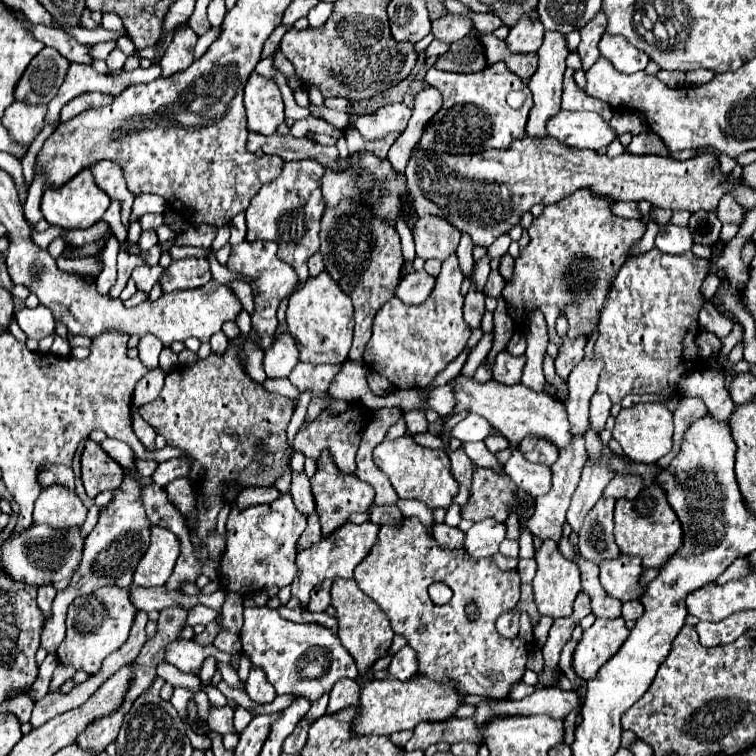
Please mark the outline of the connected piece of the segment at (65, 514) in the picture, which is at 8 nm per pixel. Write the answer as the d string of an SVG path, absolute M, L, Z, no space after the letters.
M49 486L35 502L33 520L35 524L49 524L53 528L71 530L79 528L85 522L87 508L71 490L63 490L63 486Z

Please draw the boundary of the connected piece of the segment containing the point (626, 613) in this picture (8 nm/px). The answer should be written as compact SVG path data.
M631 600L631 602L623 604L623 618L625 620L637 620L637 618L641 618L643 612L645 610L643 610L643 604L639 600Z

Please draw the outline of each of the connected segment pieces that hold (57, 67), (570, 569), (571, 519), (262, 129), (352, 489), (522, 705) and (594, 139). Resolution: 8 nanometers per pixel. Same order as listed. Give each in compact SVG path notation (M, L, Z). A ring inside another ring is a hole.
M43 48L27 66L27 74L23 74L23 82L19 82L19 90L15 90L15 100L27 104L49 104L49 100L57 94L69 60L61 58L57 50Z
M545 540L541 548L535 552L537 560L537 574L533 578L533 592L535 592L535 604L541 614L547 614L551 618L561 618L561 616L571 616L573 614L573 602L577 594L581 592L581 576L579 568L575 562L567 560L557 544L553 540Z
M585 464L581 482L579 482L579 486L571 498L571 506L567 510L567 522L573 528L569 542L575 550L575 554L579 554L579 530L583 526L583 520L589 514L589 510L595 506L595 502L601 498L603 488L609 482L611 482L611 470L603 470L603 466Z
M253 72L245 86L245 110L249 130L259 134L273 134L279 124L285 122L285 106L279 86Z
M323 454L323 458L317 464L317 474L311 478L311 490L317 504L317 514L321 520L321 534L323 538L331 536L335 530L339 530L343 524L349 522L349 516L355 512L367 512L373 504L375 490L367 486L367 482L359 480L355 474L343 474L335 470L335 464L331 462L329 454Z
M557 686L535 690L531 696L523 700L503 700L493 704L477 704L475 722L487 722L489 716L497 712L503 714L547 714L555 720L565 720L571 712L581 712L581 694L575 690L561 690Z
M559 110L547 120L547 134L571 148L599 150L617 136L597 112Z

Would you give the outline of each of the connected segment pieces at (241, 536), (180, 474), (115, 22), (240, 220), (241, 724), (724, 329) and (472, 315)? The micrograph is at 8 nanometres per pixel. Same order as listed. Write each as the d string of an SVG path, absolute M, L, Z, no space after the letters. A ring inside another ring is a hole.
M281 496L269 504L251 506L237 514L237 508L231 506L227 520L227 546L221 558L221 586L227 592L247 596L255 590L277 586L279 590L291 586L297 564L297 538L307 526L307 518L299 514L291 496Z
M183 456L183 458L171 458L167 462L161 462L159 468L153 474L153 482L159 486L167 486L169 482L173 482L175 478L187 478L191 472L191 458Z
M103 14L103 22L101 24L103 24L103 28L119 32L121 36L129 36L127 30L125 30L125 26L123 26L123 22L121 22L121 18L117 14Z
M237 214L235 220L231 220L231 240L229 244L241 244L245 242L247 236L247 226L245 226L245 214Z
M238 705L234 712L233 720L237 734L241 734L241 732L243 732L243 728L245 728L245 726L247 726L247 724L251 722L251 718L253 718L253 716L251 716L251 712L249 712L249 710L245 710L245 708Z
M707 304L701 314L699 314L699 324L701 324L701 330L707 330L707 332L715 332L719 338L725 338L731 328L733 328L733 320L727 318L725 314L717 312L717 308L713 304Z
M473 286L469 290L469 294L465 296L465 306L463 306L463 312L465 312L465 322L471 330L477 330L481 326L481 320L483 320L483 314L485 314L485 294L483 292L477 292Z

